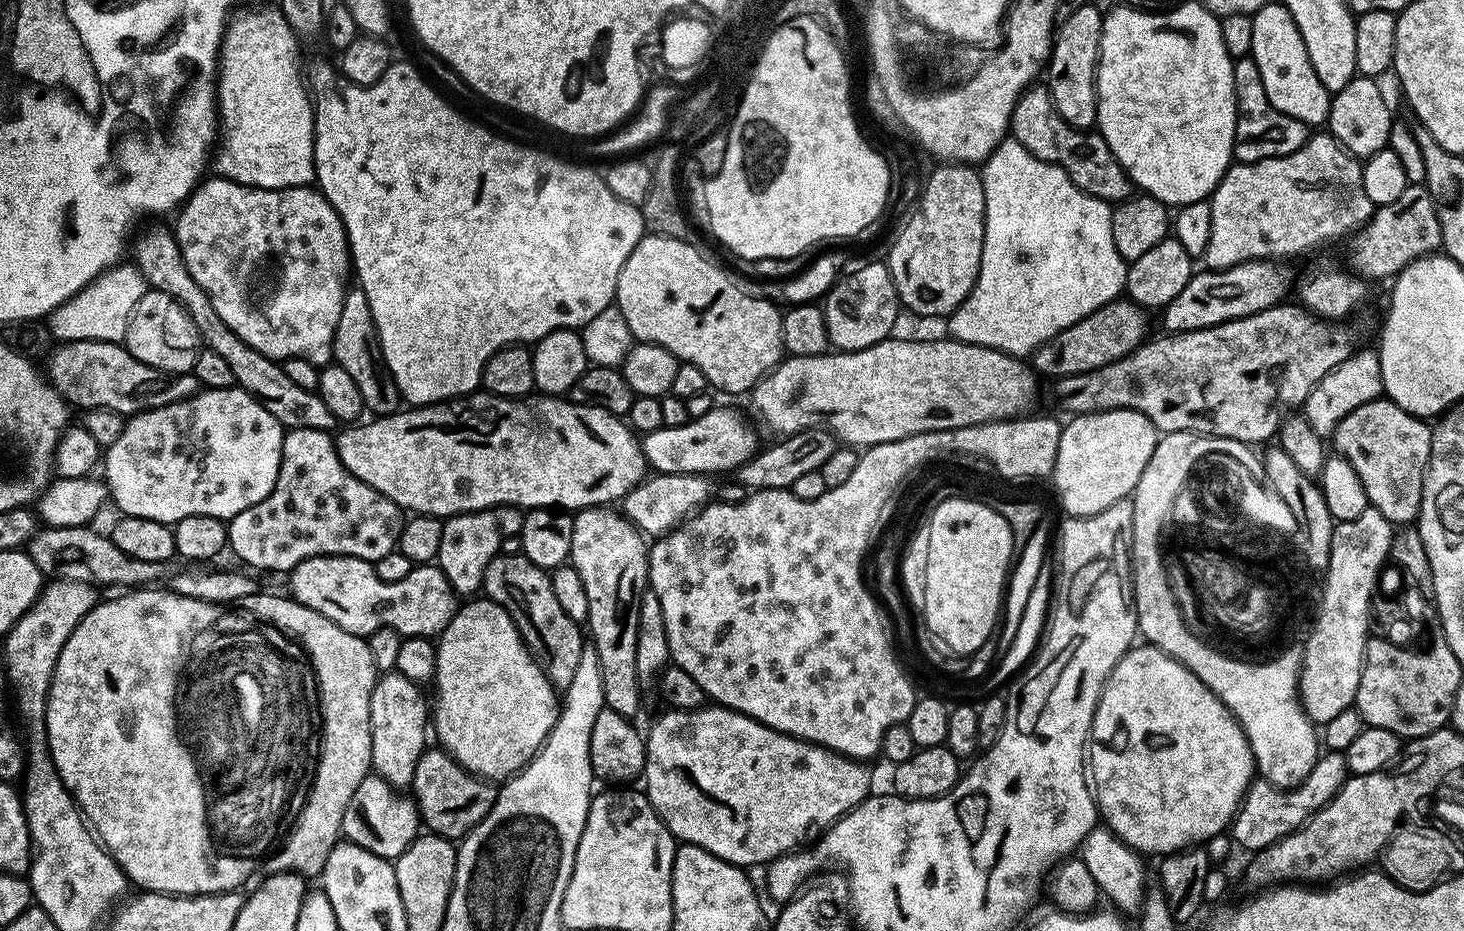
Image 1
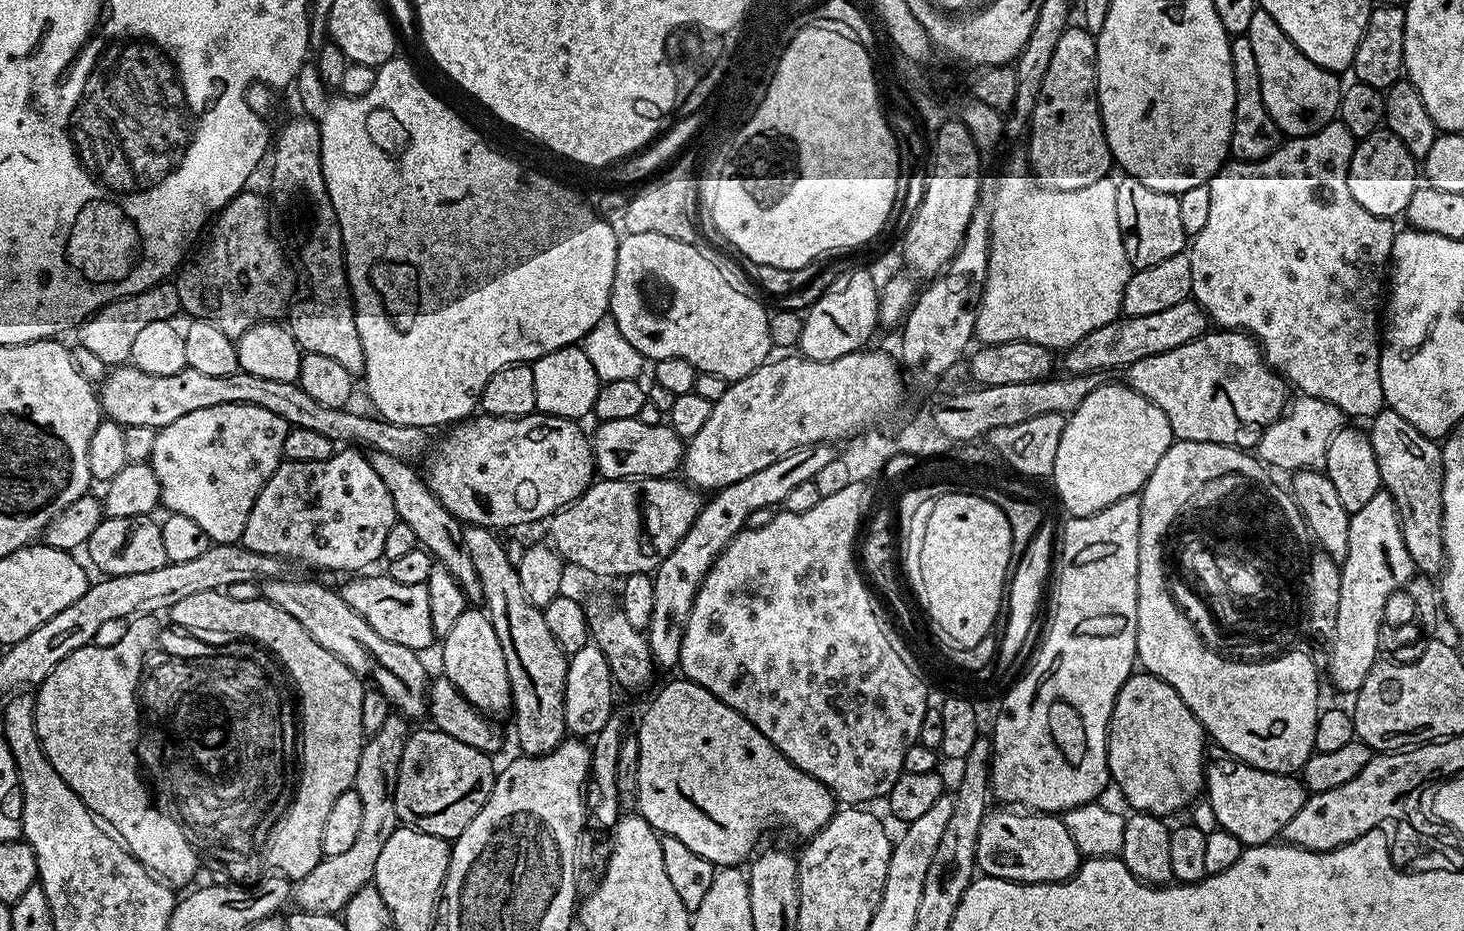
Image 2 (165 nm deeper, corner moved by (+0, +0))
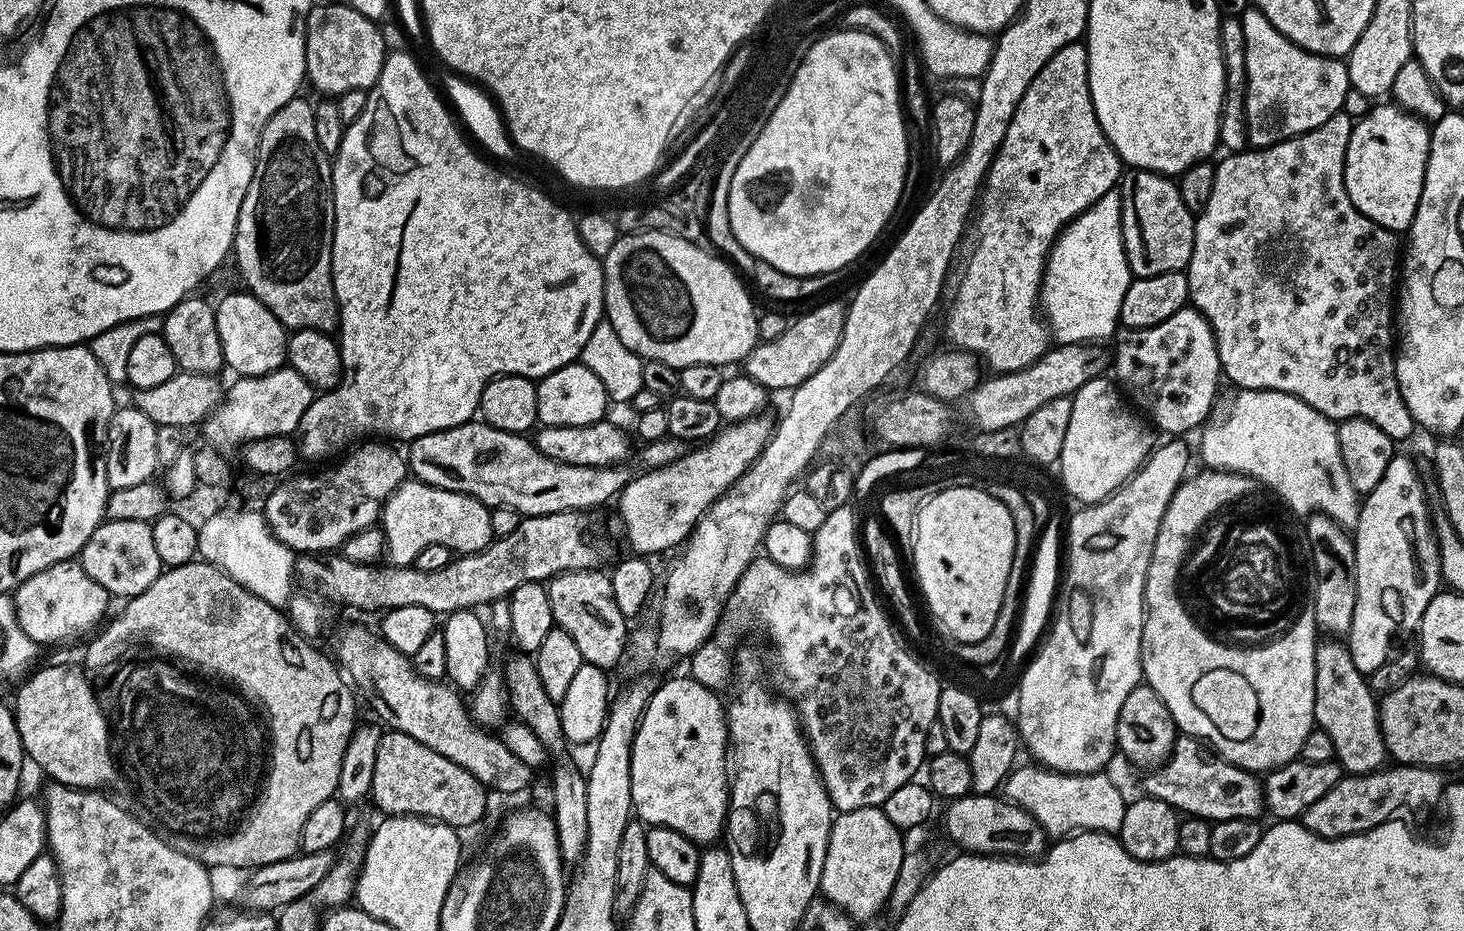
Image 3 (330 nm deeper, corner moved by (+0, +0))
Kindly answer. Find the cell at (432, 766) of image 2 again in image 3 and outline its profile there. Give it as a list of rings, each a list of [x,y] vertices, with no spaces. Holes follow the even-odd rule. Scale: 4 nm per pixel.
[[[385,731],[378,742],[378,756],[374,758],[374,776],[370,791],[370,800],[388,816],[418,816],[448,824],[451,828],[465,830],[476,824],[484,816],[484,807],[488,804],[489,793],[478,778],[468,773],[449,758],[436,753],[428,746],[410,738],[408,733]]]

